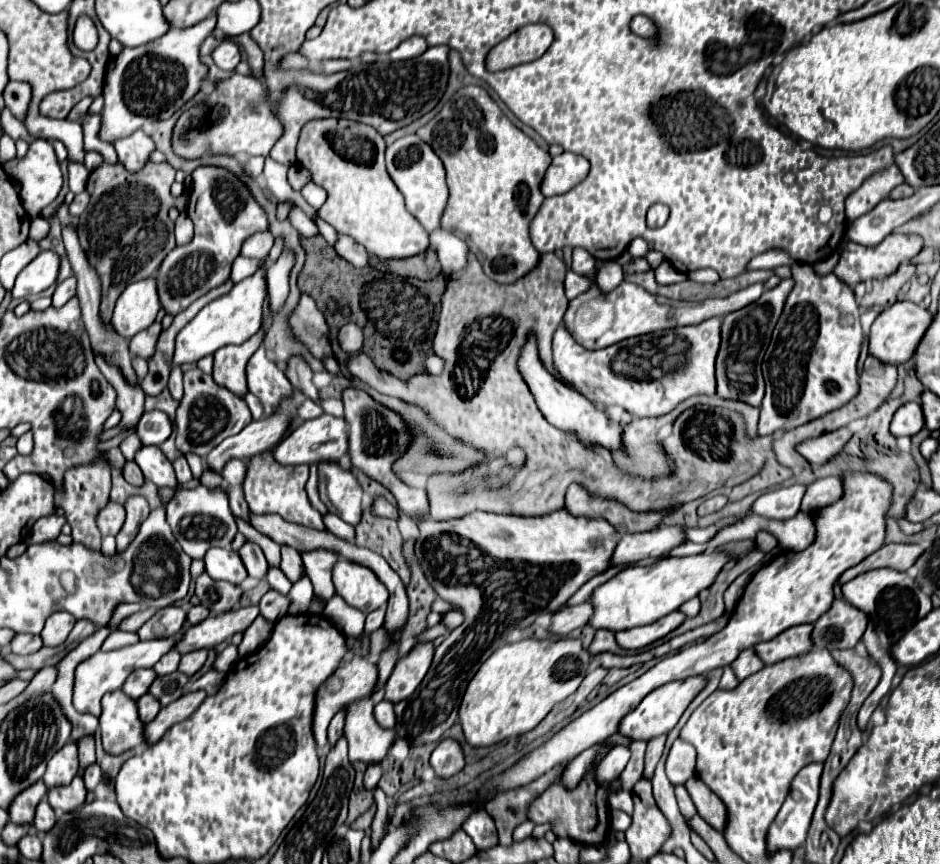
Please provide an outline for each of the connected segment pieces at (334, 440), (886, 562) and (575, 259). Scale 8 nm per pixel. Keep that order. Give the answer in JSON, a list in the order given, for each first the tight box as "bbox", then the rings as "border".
[{"bbox":[270,414,348,466],"border":[[[322,414],[316,420],[302,422],[290,436],[286,436],[282,442],[278,442],[270,452],[272,458],[282,466],[298,466],[298,464],[316,464],[322,460],[338,462],[340,456],[348,448],[348,424],[344,418],[336,418],[330,414]]]},{"bbox":[840,544,922,584],"border":[[[886,544],[876,554],[868,556],[860,566],[854,566],[852,570],[846,570],[840,576],[840,584],[846,584],[848,580],[856,578],[858,574],[870,572],[870,570],[876,570],[876,568],[908,570],[920,554],[922,554],[922,548],[918,544]]]},{"bbox":[572,248,590,272],"border":[[[574,248],[574,256],[572,256],[572,270],[574,272],[590,272],[590,254],[586,250]]]}]

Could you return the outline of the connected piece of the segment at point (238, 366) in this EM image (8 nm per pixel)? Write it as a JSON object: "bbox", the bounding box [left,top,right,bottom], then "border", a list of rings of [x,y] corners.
{"bbox":[214,330,264,396],"border":[[[264,330],[256,332],[248,342],[240,346],[224,346],[214,354],[214,380],[226,386],[238,396],[248,392],[246,388],[246,364],[250,356],[260,348],[264,340]]]}

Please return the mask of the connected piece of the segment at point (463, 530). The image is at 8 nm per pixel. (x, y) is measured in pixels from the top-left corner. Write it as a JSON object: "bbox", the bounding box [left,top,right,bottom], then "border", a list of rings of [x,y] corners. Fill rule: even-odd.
{"bbox":[394,508,616,744],"border":[[[560,508],[560,510],[554,510],[550,514],[544,514],[544,516],[538,516],[538,518],[520,518],[520,516],[512,516],[512,514],[494,514],[494,512],[472,512],[464,518],[458,518],[458,520],[448,520],[448,522],[434,522],[434,520],[428,520],[428,522],[420,522],[418,524],[420,528],[420,536],[416,540],[416,556],[422,564],[422,570],[430,582],[430,586],[436,590],[436,594],[450,602],[452,606],[456,606],[462,616],[464,616],[464,622],[450,630],[448,638],[436,648],[436,654],[434,654],[434,660],[432,660],[432,666],[424,678],[424,682],[420,684],[420,690],[416,690],[416,694],[412,694],[412,698],[406,698],[404,702],[398,702],[394,704],[394,710],[396,710],[396,732],[398,736],[406,738],[410,744],[434,744],[438,742],[438,738],[456,722],[458,718],[458,708],[462,704],[462,698],[464,698],[464,692],[466,692],[466,686],[468,682],[472,680],[472,676],[478,672],[478,666],[482,666],[482,662],[502,644],[506,644],[506,632],[510,632],[512,628],[516,630],[524,630],[528,626],[534,624],[534,620],[542,614],[554,614],[558,610],[562,610],[566,606],[566,602],[594,576],[598,574],[604,574],[610,566],[612,566],[612,552],[616,548],[616,530],[608,524],[608,520],[604,518],[580,518],[580,516],[572,516],[566,508]]]}

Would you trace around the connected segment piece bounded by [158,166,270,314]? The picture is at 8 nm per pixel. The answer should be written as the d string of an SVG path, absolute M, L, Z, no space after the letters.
M198 166L192 172L192 194L198 194L192 216L194 240L186 246L176 246L158 270L160 304L170 314L186 310L196 298L228 280L230 266L240 254L242 242L270 226L266 210L256 202L250 188L226 168Z

